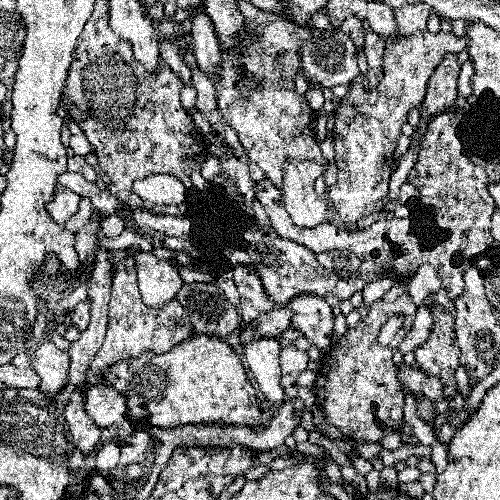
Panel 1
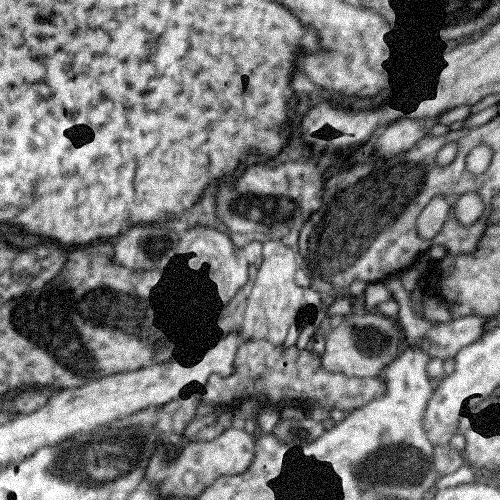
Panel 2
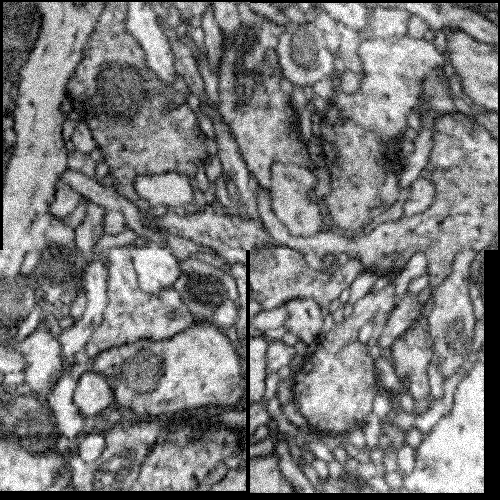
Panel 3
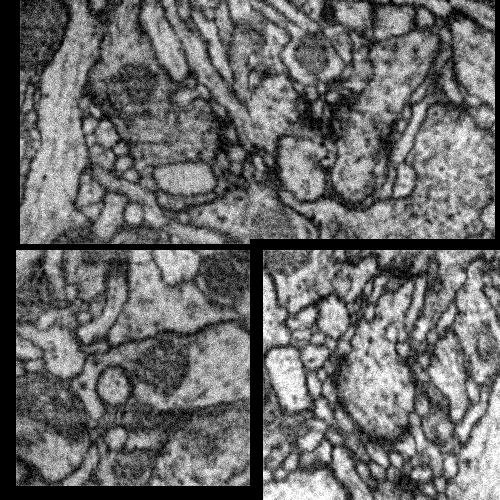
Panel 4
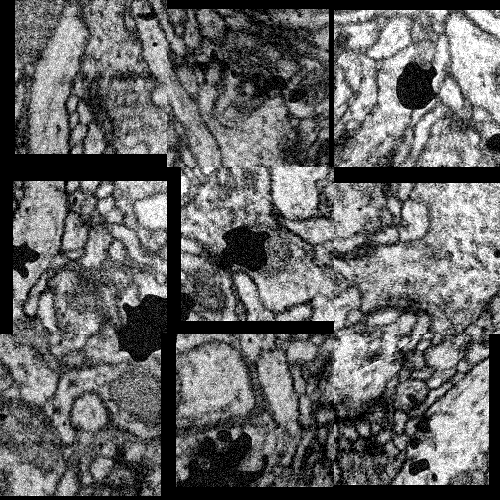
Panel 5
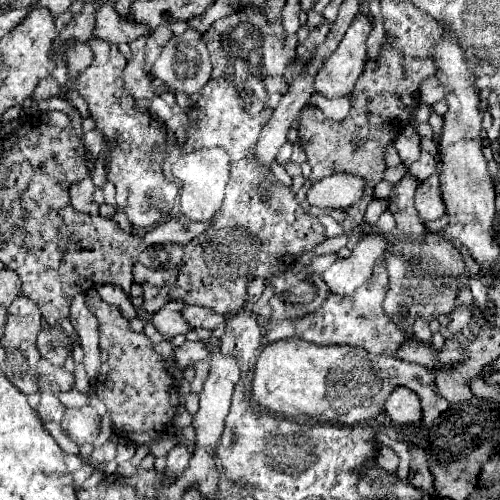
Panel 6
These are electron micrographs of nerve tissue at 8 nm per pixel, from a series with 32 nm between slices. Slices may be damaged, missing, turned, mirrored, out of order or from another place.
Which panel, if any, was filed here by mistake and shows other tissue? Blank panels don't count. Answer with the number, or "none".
2

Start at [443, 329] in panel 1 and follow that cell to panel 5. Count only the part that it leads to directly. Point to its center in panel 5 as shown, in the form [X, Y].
[445, 354]

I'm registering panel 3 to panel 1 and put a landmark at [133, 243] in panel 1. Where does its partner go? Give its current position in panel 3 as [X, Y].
[138, 241]

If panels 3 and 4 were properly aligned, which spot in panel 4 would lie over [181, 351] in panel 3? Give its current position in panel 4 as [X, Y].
[201, 349]

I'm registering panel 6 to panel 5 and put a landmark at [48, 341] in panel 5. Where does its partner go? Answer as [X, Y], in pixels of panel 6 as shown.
[443, 340]

